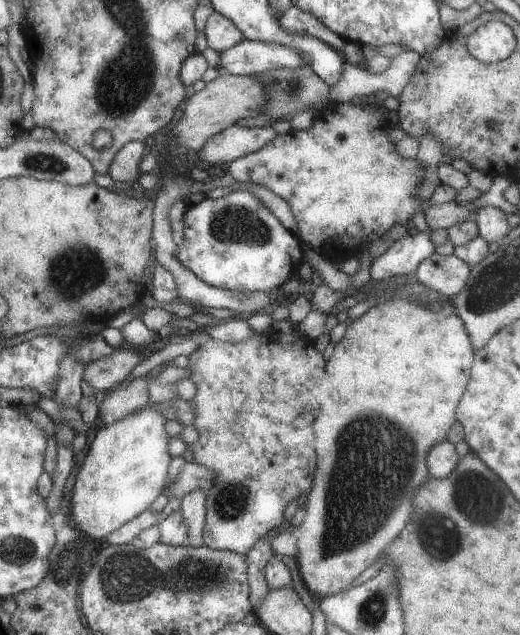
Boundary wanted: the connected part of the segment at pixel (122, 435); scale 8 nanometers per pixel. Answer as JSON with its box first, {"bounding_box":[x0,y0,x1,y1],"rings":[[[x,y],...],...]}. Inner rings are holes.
{"bounding_box":[67,400,172,542],"rings":[[[147,400],[141,409],[127,413],[111,425],[98,428],[95,437],[89,441],[87,454],[75,475],[71,498],[67,501],[70,507],[70,522],[89,539],[100,542],[109,532],[148,509],[149,504],[162,493],[172,460],[167,453],[169,435],[163,429],[165,422],[166,420],[153,409],[153,402]]]}

